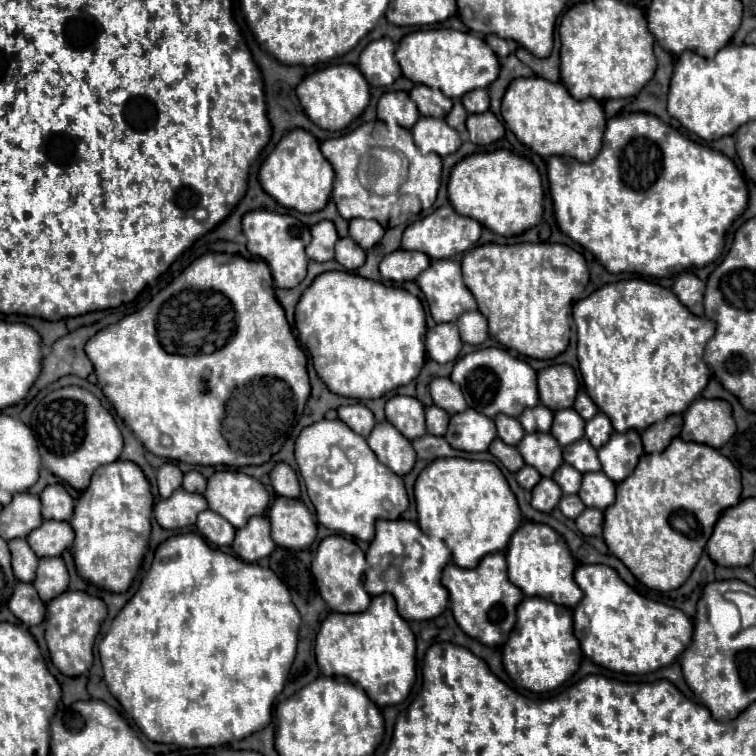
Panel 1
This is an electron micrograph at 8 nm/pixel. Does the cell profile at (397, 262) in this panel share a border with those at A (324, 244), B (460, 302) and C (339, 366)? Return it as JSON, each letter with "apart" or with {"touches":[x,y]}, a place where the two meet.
{"A":"apart","B":{"touches":[423,271]},"C":{"touches":[392,283]}}

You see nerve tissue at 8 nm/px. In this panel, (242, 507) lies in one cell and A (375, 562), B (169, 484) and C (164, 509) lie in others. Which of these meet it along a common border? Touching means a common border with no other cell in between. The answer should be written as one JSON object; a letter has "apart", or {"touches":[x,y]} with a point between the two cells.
{"A":"apart","B":"apart","C":{"touches":[206,501]}}

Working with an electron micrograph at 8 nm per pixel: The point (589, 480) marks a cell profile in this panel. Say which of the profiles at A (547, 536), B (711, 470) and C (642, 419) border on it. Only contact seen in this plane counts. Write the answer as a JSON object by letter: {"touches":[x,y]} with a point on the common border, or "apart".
{"A":"apart","B":{"touches":[615,497]},"C":"apart"}

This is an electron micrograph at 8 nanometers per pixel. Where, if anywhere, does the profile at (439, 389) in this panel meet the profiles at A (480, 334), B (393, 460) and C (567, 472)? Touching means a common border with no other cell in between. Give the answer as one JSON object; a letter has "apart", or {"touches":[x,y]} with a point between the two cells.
{"A":"apart","B":"apart","C":"apart"}

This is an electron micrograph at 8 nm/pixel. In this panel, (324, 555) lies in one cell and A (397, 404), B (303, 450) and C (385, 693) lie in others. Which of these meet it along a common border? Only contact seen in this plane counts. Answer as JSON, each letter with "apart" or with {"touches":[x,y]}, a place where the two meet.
{"A":"apart","B":{"touches":[346,536]},"C":{"touches":[350,612]}}

